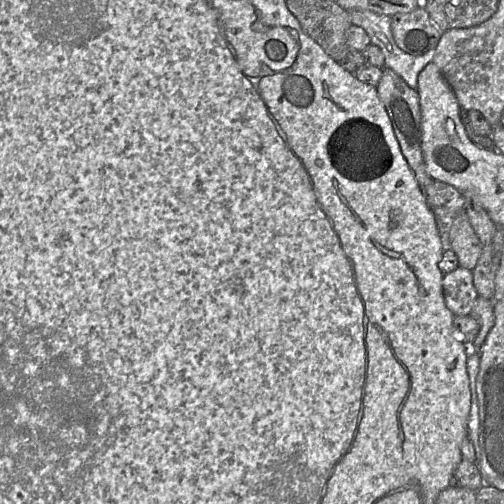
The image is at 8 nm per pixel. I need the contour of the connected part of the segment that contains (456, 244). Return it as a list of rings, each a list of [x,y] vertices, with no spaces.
[[[465,210],[461,211],[453,222],[449,235],[449,247],[456,253],[459,267],[473,271],[482,253],[483,245]]]

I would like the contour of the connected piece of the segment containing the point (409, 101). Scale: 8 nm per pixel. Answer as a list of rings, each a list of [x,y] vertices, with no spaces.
[[[387,67],[383,68],[376,90],[391,120],[401,152],[407,160],[416,181],[423,189],[433,178],[427,173],[423,158],[421,109],[417,90],[409,87],[399,75]]]

